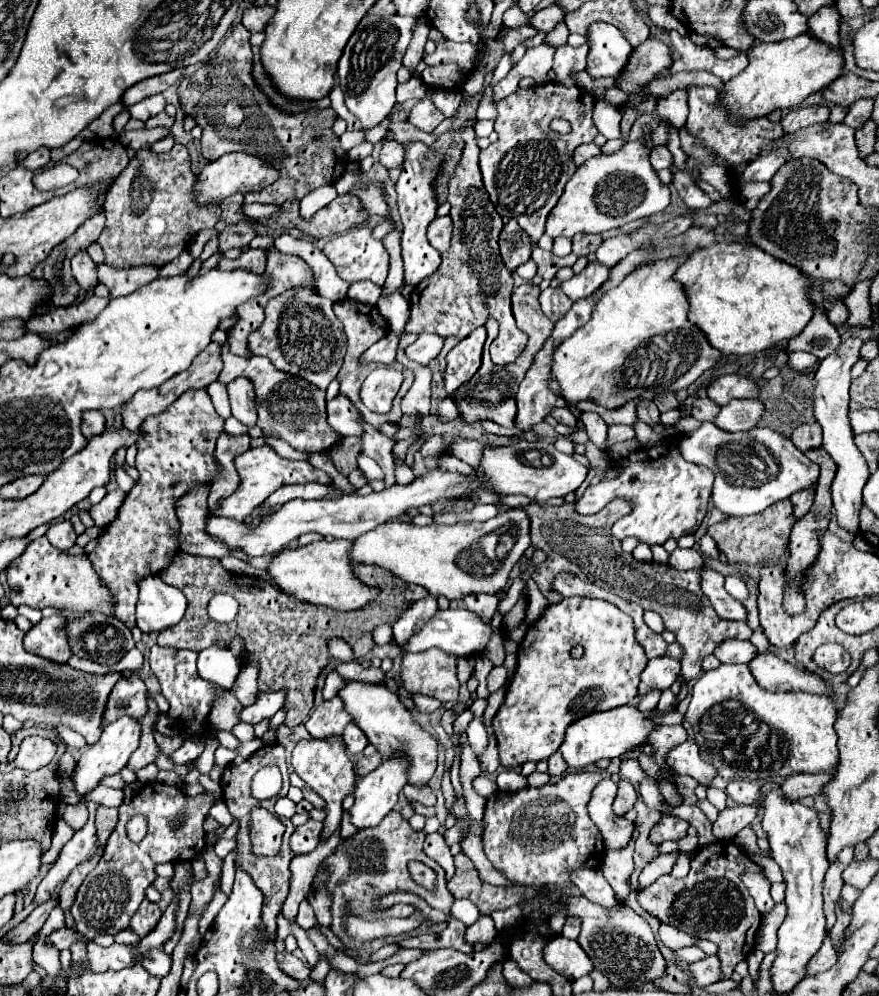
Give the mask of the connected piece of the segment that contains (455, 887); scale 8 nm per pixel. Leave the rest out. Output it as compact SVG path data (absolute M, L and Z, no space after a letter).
M460 850L460 854L454 856L454 866L456 866L456 872L448 882L450 894L454 898L468 898L472 904L478 906L478 910L482 914L492 914L494 910L506 910L510 906L516 906L518 900L528 898L542 890L542 888L534 888L534 886L530 886L530 888L514 886L514 890L508 890L504 886L500 886L500 888L488 886L488 884L480 882L472 860L462 850Z

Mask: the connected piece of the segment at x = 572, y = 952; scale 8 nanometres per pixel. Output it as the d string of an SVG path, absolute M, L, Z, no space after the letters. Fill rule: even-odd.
M564 936L552 938L544 948L544 960L562 976L576 980L588 976L594 966L582 946L576 940L568 940Z

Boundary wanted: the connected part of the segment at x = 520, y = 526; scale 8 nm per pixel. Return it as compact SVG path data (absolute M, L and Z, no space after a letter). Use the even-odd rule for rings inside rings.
M508 508L508 510L500 510L494 518L486 520L486 522L458 522L452 526L416 526L410 524L406 520L392 520L392 522L384 522L380 526L376 526L376 530L370 530L368 534L362 534L354 540L352 546L352 560L356 564L376 564L376 566L384 566L386 570L392 570L396 574L400 574L400 578L404 578L406 582L412 584L420 584L424 586L432 596L446 596L448 600L460 600L464 594L472 594L472 592L484 592L484 594L494 594L498 590L502 590L508 584L508 576L510 570L514 568L514 564L522 558L524 550L530 546L530 518L528 512L524 508ZM512 526L512 530L516 532L516 542L514 548L506 554L504 560L490 560L482 548L480 548L480 540L490 534L496 532L500 528L508 528Z

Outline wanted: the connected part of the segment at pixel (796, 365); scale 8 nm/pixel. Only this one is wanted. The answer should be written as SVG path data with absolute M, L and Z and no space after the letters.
M794 352L790 354L790 360L788 360L788 366L794 368L794 370L806 370L810 366L814 366L814 362L818 364L820 358L810 354L810 352Z

